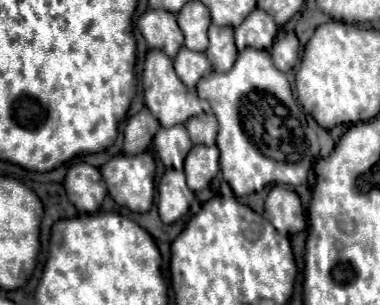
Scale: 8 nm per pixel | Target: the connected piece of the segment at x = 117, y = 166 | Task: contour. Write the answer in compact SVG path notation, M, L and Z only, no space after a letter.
M149 152L142 155L116 155L100 173L106 181L108 195L134 213L146 213L154 201L154 159Z

